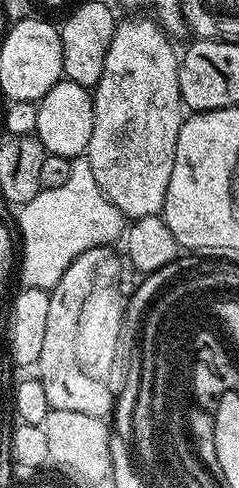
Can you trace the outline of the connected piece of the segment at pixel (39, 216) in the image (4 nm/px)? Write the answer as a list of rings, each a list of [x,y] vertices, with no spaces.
[[[85,157],[73,160],[73,172],[68,181],[59,185],[59,189],[43,189],[31,201],[20,204],[17,215],[17,227],[25,238],[25,248],[19,251],[19,275],[21,271],[22,288],[44,287],[51,289],[63,277],[65,270],[77,257],[88,250],[108,248],[123,235],[123,216],[120,209],[107,198],[92,176],[92,167]]]

